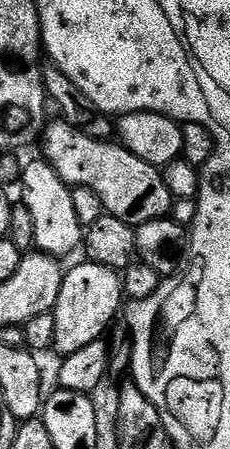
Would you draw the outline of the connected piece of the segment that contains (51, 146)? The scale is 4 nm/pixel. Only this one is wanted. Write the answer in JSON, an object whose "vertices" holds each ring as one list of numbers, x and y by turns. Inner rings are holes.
{"vertices":[[58,119,50,120,41,137,43,145,42,156,46,160,61,159,57,161,54,169,61,175,64,182,69,186,79,186,82,181,89,181,89,186,93,185,93,192,100,197,104,212,111,217,117,218,119,215,133,215,133,217,122,217,121,221,127,225,141,226,146,221,158,221,166,218,171,209,173,196,170,187,167,185,166,176,154,164,149,168,143,169,146,162,142,161,139,165,123,165,123,151,114,148,111,151,105,149,105,142,99,141,94,137,85,136,79,132,72,122],[71,153,75,155,73,161,81,163,81,167,71,167]]}

